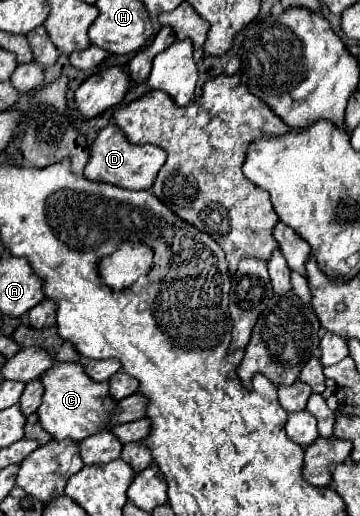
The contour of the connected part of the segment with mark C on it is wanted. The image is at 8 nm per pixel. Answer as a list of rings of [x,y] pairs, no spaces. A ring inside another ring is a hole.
[[[86,360],[84,366],[80,362],[54,362],[54,366],[40,376],[40,382],[44,386],[44,396],[36,414],[40,418],[42,428],[50,432],[56,440],[72,438],[74,442],[80,442],[86,436],[100,432],[102,428],[110,428],[106,426],[108,422],[106,414],[112,412],[114,400],[110,398],[108,382],[104,380],[108,380],[118,370],[120,362],[116,360]]]

